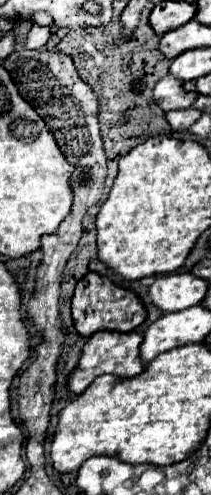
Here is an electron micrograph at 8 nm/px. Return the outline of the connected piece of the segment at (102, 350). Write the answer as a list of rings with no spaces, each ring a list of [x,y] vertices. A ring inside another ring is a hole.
[[[96,332],[84,346],[80,362],[70,376],[68,388],[74,394],[82,394],[94,378],[102,374],[116,374],[116,376],[136,376],[146,368],[144,362],[138,362],[138,346],[142,344],[142,334],[138,332]]]

